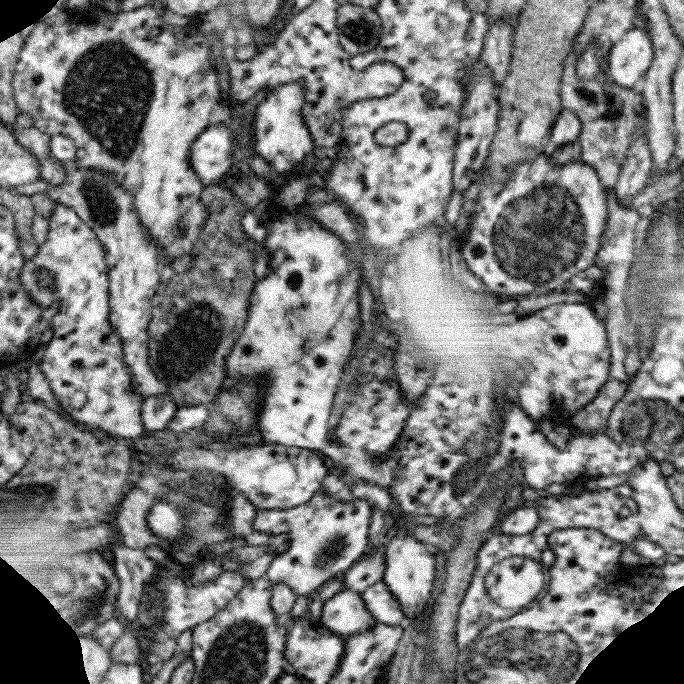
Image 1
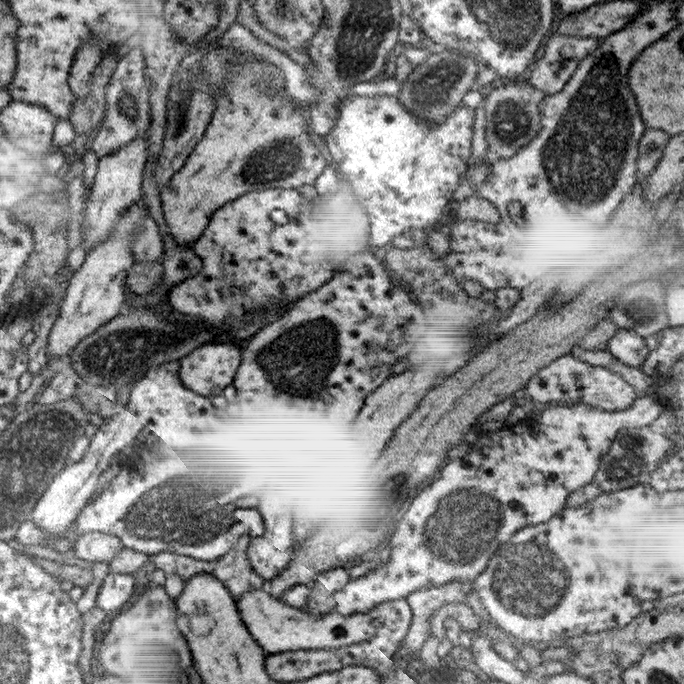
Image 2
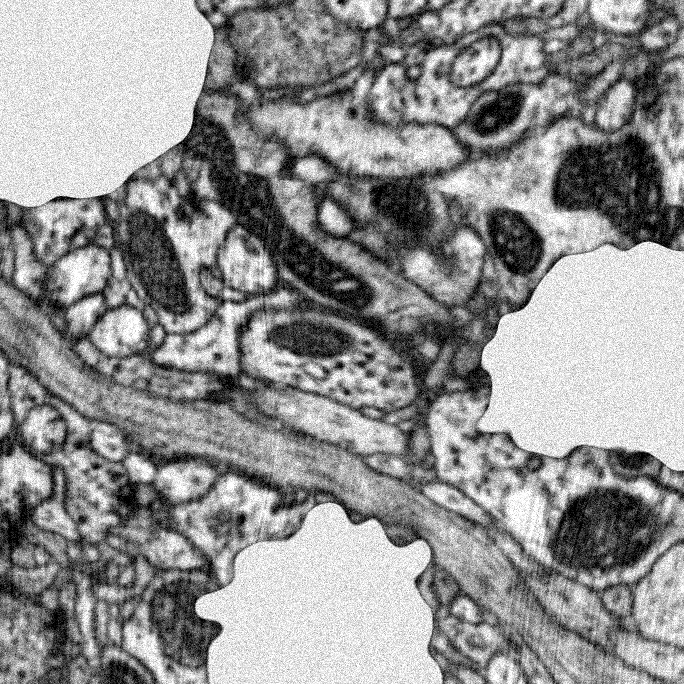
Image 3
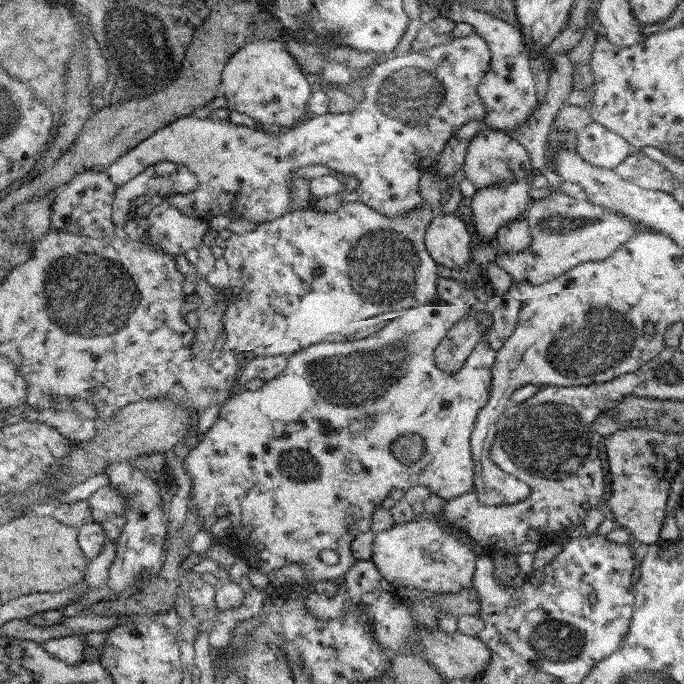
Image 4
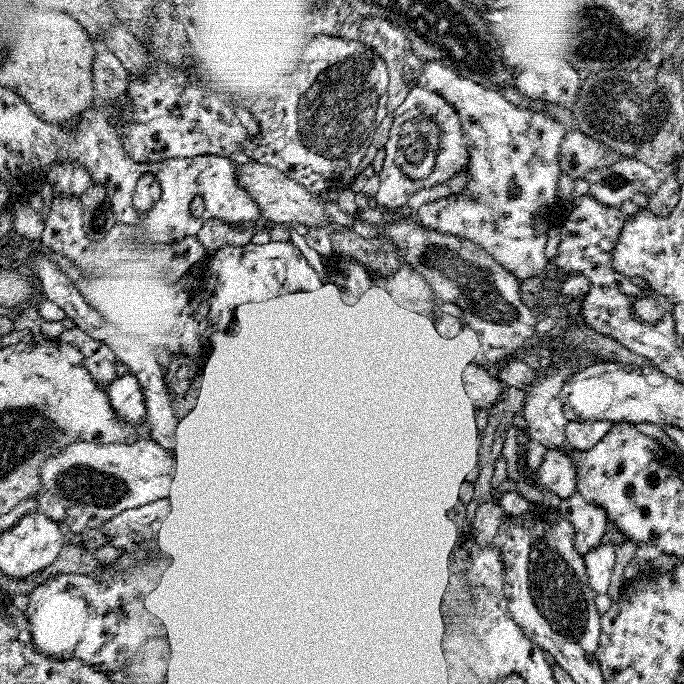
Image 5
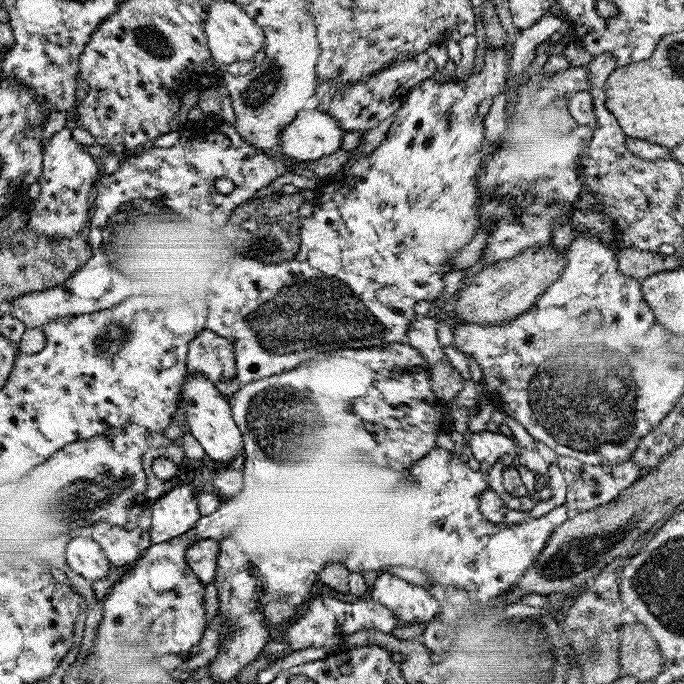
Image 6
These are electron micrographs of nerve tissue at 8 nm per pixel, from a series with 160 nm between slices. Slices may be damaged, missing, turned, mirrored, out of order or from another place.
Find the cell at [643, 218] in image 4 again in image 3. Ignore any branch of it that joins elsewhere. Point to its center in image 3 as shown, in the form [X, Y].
[63, 223]

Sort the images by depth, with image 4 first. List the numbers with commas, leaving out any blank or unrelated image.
4, 6, 5, 1, 3, 2

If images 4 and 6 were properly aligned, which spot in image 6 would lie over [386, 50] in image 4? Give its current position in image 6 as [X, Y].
[298, 646]

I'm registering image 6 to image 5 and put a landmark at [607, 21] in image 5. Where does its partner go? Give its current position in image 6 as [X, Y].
[601, 677]

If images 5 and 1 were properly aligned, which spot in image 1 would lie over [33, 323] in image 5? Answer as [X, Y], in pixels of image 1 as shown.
[240, 11]

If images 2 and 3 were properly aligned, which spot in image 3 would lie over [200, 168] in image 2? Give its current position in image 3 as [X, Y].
[445, 168]

